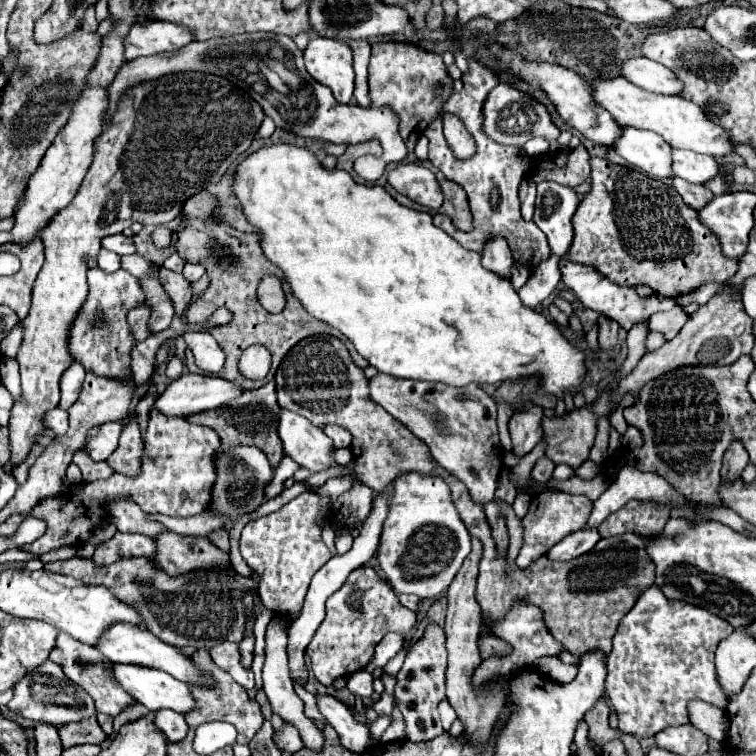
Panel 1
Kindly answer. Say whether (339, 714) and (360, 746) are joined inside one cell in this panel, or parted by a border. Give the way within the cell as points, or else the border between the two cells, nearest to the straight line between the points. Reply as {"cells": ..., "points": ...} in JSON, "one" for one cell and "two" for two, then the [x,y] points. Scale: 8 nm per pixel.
{"cells":"one","points":[[341,724],[351,734]]}

